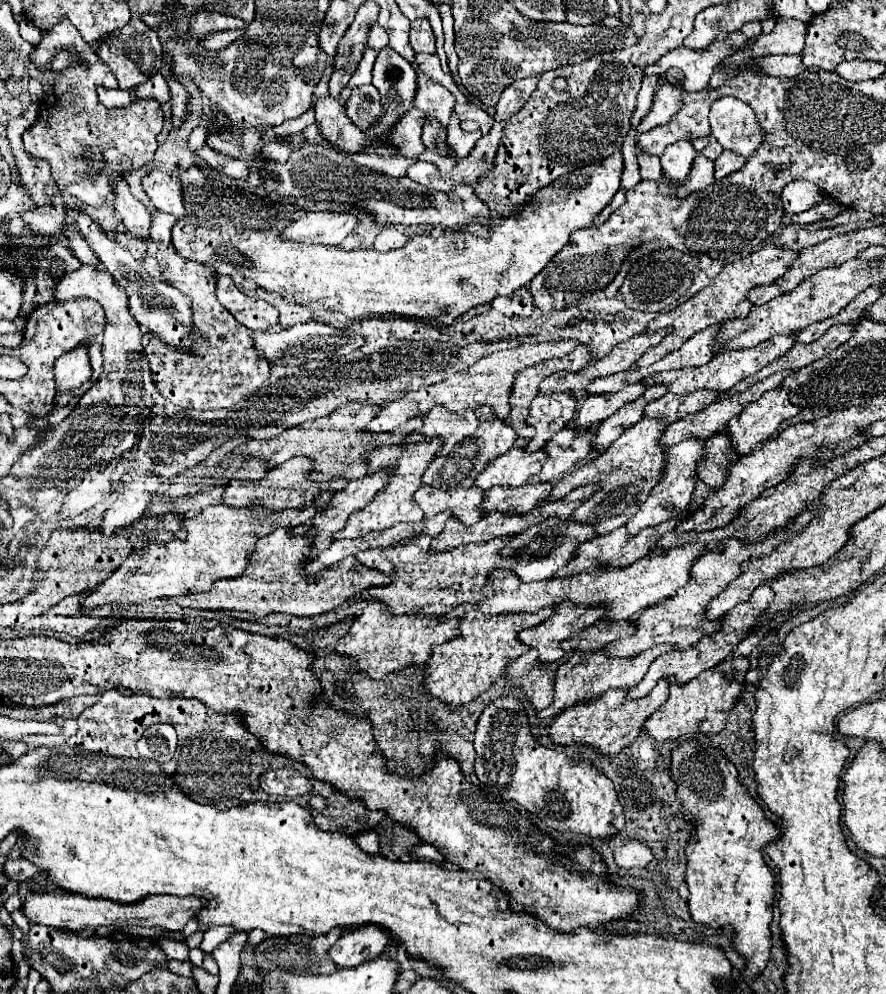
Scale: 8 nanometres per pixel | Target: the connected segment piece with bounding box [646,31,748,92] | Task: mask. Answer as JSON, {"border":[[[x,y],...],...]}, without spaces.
{"border":[[[736,31],[722,42],[714,41],[714,44],[704,52],[692,52],[680,46],[668,52],[666,56],[662,56],[656,64],[648,66],[646,76],[662,76],[670,68],[680,68],[684,72],[684,86],[688,92],[704,90],[708,86],[710,74],[714,74],[714,68],[720,64],[720,60],[730,54],[743,51],[748,38]]]}

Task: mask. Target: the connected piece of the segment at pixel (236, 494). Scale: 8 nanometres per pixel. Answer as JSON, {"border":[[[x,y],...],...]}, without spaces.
{"border":[[[292,458],[276,468],[272,468],[262,480],[258,482],[240,482],[240,480],[232,480],[224,494],[222,494],[222,502],[226,506],[232,508],[246,508],[246,506],[260,506],[266,512],[280,512],[284,508],[300,508],[300,506],[308,506],[308,502],[312,502],[318,494],[322,492],[336,492],[336,488],[324,486],[320,482],[310,482],[308,474],[312,470],[312,462],[308,458]]]}

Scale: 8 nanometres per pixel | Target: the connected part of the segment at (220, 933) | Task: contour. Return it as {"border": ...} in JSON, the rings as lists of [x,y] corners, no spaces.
{"border":[[[214,926],[214,928],[210,928],[204,934],[202,942],[200,942],[200,950],[206,952],[206,954],[210,954],[214,950],[214,946],[220,944],[220,942],[224,942],[230,934],[234,934],[234,928],[232,926]]]}

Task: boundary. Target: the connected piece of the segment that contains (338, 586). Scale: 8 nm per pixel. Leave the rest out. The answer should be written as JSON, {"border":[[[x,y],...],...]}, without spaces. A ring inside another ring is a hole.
{"border":[[[278,528],[276,532],[260,538],[256,542],[256,552],[250,558],[248,570],[242,576],[220,580],[212,586],[212,590],[192,596],[182,596],[182,608],[196,608],[196,610],[234,610],[234,612],[250,612],[256,618],[264,618],[272,612],[284,612],[292,616],[318,616],[334,610],[348,598],[358,596],[362,590],[372,586],[382,586],[390,578],[382,572],[370,570],[356,562],[354,556],[344,558],[336,566],[320,572],[320,576],[310,582],[304,574],[304,552],[310,550],[310,536],[290,538],[286,528]]]}

